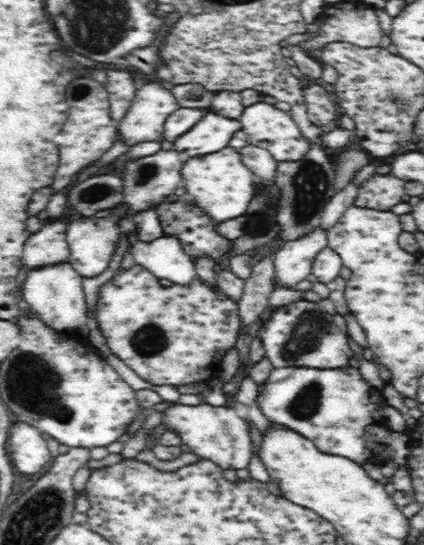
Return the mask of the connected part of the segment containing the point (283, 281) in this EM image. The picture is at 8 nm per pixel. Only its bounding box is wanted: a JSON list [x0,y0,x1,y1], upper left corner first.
[274,228,327,289]

